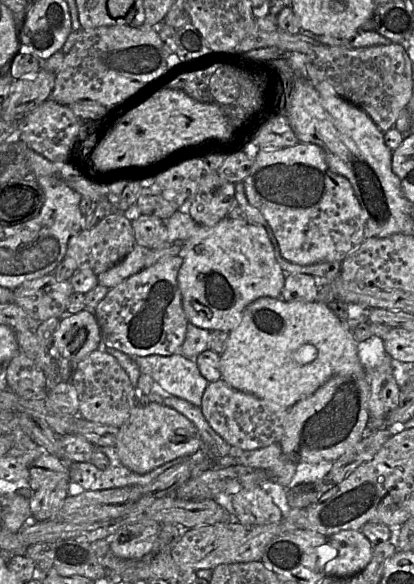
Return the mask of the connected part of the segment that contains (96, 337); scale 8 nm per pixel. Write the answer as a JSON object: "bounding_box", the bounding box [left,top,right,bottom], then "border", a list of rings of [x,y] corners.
{"bounding_box":[52,310,101,365],"border":[[[93,310],[65,315],[53,334],[52,347],[72,365],[99,348],[101,330]]]}

